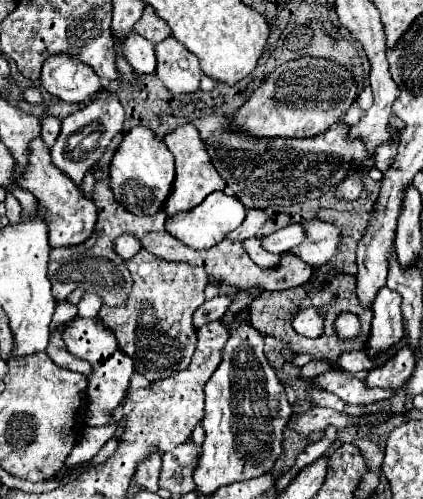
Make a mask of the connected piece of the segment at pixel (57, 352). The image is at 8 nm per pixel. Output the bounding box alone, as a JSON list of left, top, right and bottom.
[47,328,91,376]

